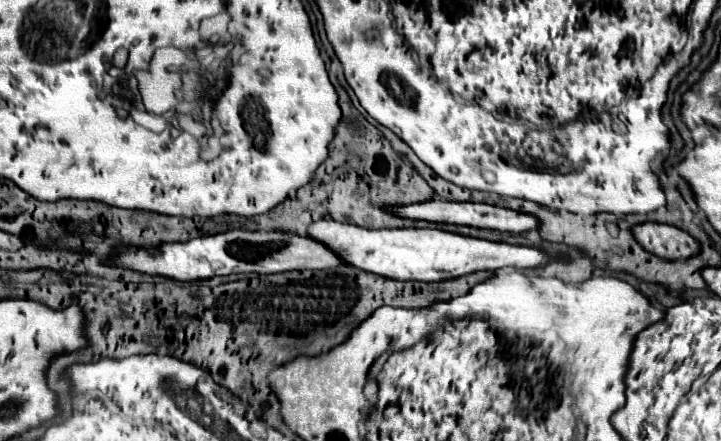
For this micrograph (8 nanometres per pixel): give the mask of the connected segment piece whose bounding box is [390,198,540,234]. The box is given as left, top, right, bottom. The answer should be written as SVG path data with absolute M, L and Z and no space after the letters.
M428 200L412 206L394 206L390 208L394 214L412 218L412 220L428 220L428 222L442 222L442 224L466 224L476 228L492 228L492 230L508 230L508 232L530 232L540 228L540 220L532 214L522 214L516 210L492 206L492 204L478 204L478 202L444 202L444 200Z

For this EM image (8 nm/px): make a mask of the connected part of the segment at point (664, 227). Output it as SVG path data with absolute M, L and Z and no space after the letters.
M638 224L634 226L634 236L648 252L666 260L682 260L700 252L696 238L670 224Z

